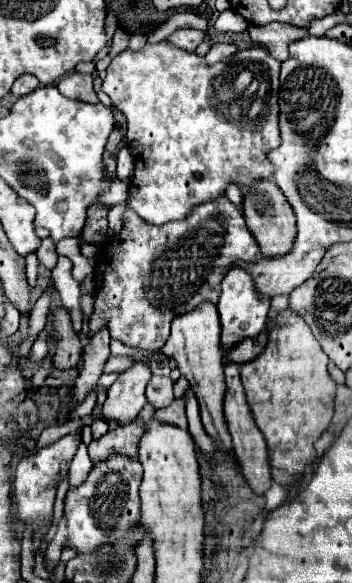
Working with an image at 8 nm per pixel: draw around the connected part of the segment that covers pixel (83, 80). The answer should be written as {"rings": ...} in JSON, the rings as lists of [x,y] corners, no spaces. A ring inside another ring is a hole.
{"rings":[[[71,72],[63,76],[57,84],[57,90],[71,100],[81,100],[81,102],[99,102],[97,94],[93,90],[93,78],[91,74],[77,74]]]}

